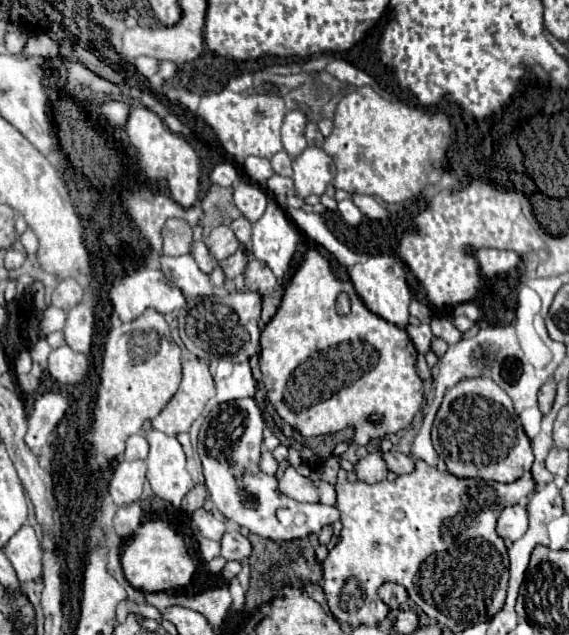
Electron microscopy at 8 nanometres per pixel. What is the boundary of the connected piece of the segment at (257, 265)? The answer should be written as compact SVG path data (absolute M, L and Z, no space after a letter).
M248 253L248 267L244 271L244 277L248 289L258 291L262 295L262 321L268 323L280 305L282 287L278 285L274 273L264 263L256 261L250 253Z

